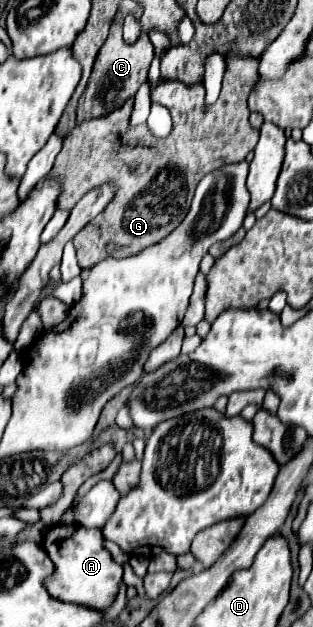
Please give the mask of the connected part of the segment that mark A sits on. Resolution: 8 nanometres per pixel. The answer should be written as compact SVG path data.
M76 523L54 525L44 533L44 551L54 563L54 573L44 579L44 587L54 599L96 611L106 611L114 603L124 571L104 547L100 529L86 529Z

